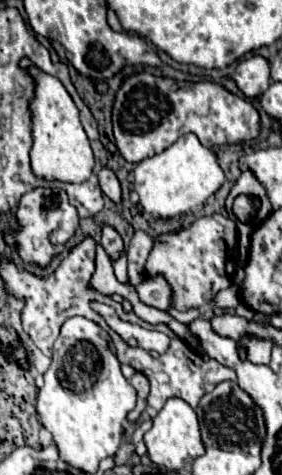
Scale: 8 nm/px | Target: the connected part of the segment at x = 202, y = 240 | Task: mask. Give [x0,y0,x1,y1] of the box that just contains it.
[146,214,236,310]

